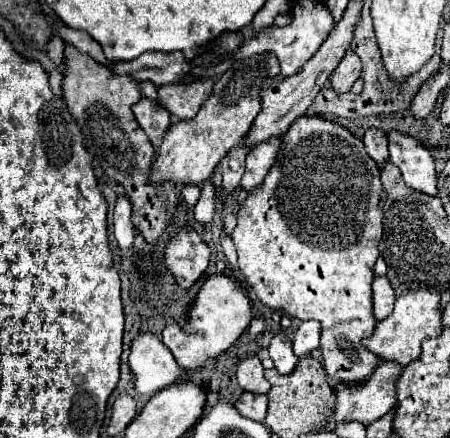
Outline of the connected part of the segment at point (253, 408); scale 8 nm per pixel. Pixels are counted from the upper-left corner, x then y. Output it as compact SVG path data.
M241 393L235 407L239 409L241 415L245 415L253 421L263 421L265 413L267 413L267 395L263 395L263 393Z

